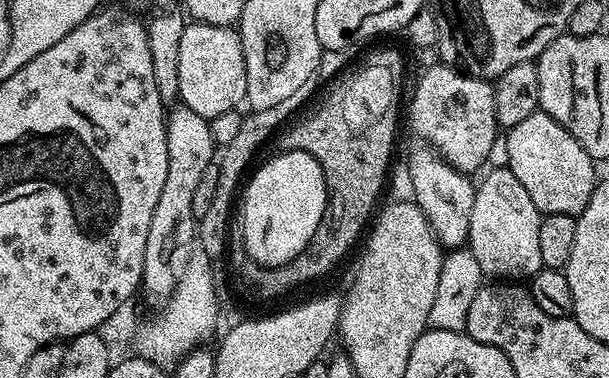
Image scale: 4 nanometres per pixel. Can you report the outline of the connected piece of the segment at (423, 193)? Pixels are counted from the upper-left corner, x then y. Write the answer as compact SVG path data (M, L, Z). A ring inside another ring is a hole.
M420 145L408 155L408 179L412 182L411 198L422 209L430 221L441 248L463 248L468 243L471 214L474 210L474 199L477 184L465 172L452 167L431 145Z

